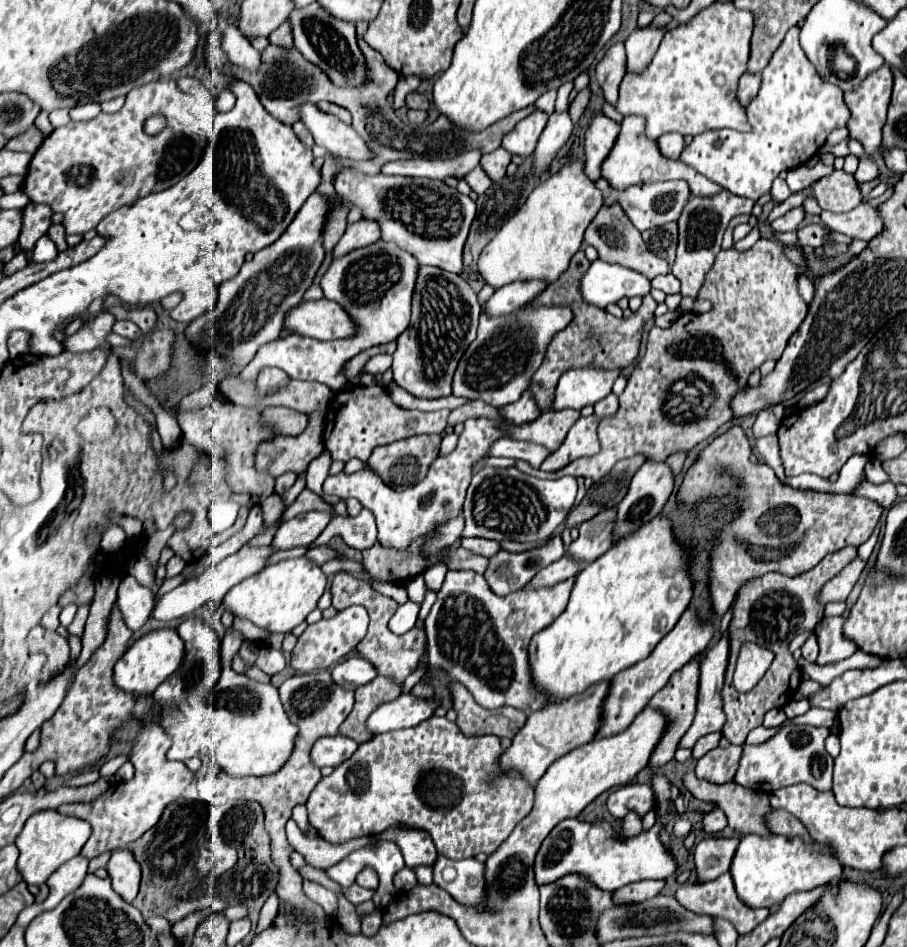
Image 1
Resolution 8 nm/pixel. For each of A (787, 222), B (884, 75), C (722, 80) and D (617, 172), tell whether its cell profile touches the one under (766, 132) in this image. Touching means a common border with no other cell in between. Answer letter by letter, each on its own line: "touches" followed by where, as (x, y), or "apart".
A: apart
B: touches (848, 108)
C: touches (730, 128)
D: touches (700, 173)

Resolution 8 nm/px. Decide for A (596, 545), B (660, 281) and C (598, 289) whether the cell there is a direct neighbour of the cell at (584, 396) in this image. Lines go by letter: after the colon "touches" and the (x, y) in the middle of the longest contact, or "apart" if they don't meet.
A: apart
B: apart
C: apart

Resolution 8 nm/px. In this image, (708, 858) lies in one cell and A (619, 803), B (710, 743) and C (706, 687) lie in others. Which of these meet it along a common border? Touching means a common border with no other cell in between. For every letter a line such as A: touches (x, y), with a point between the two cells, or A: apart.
A: apart
B: apart
C: apart

